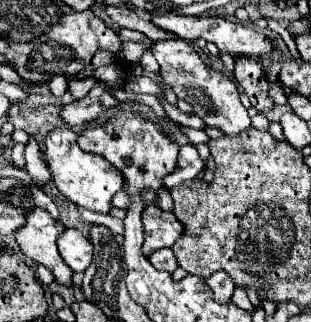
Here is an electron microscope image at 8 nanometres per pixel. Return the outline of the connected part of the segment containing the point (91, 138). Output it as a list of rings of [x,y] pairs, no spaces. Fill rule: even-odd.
[[[121,111],[101,125],[87,127],[79,135],[79,147],[87,153],[97,153],[111,161],[111,165],[115,165],[123,177],[127,177],[127,185],[123,189],[131,195],[137,195],[145,187],[163,187],[163,177],[177,169],[179,143],[163,135],[161,125],[135,111]]]

